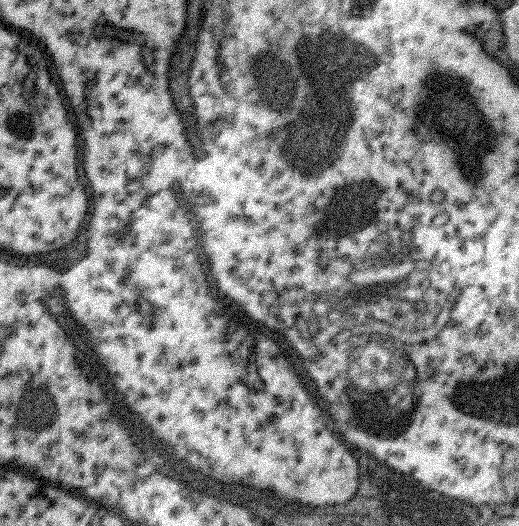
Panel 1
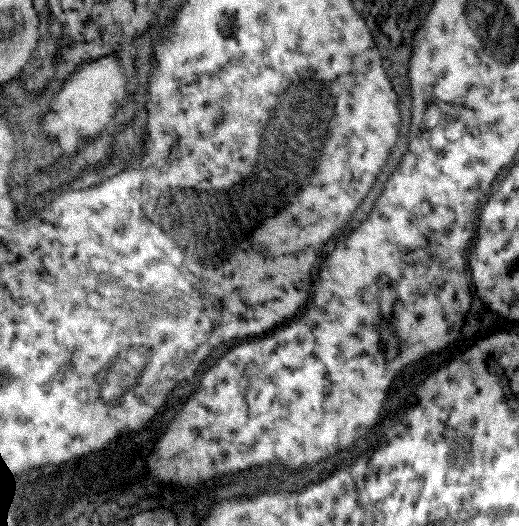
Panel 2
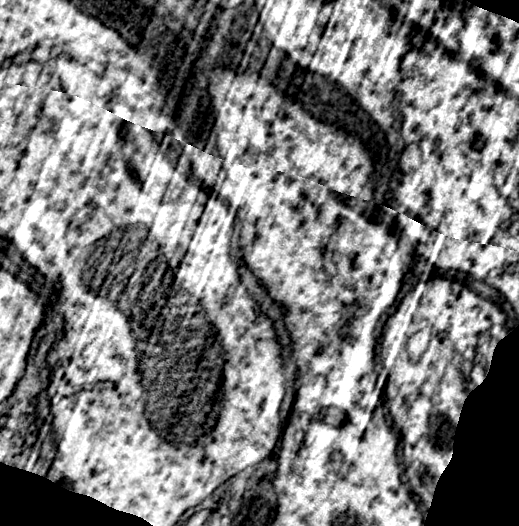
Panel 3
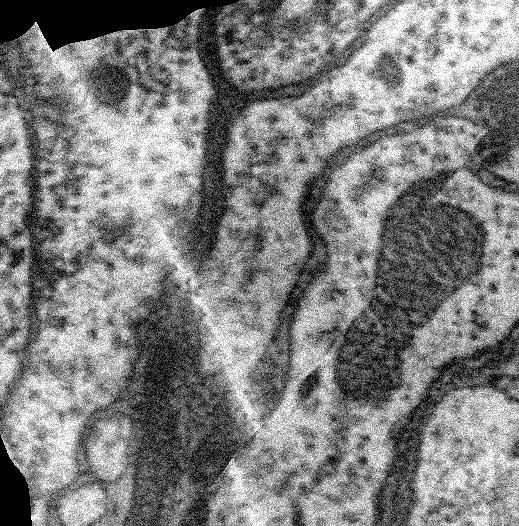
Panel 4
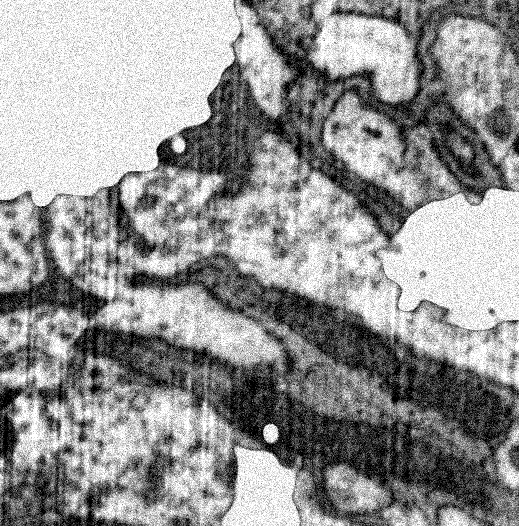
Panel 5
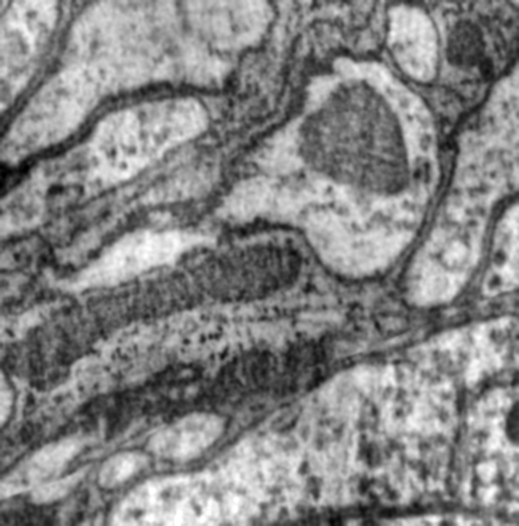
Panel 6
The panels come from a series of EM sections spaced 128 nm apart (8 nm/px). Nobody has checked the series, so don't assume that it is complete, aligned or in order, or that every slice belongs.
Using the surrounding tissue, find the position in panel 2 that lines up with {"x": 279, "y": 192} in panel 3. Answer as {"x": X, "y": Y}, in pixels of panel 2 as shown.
{"x": 332, "y": 348}

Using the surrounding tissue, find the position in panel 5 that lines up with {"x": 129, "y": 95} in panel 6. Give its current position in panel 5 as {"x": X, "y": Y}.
{"x": 394, "y": 130}

